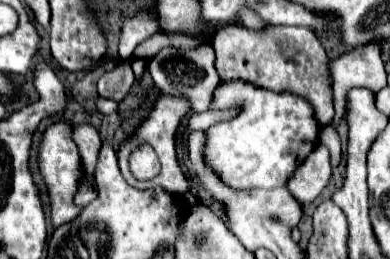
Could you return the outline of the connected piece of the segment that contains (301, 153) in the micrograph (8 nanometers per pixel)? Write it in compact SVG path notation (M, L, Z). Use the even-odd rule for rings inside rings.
M228 80L216 86L208 110L222 112L230 108L238 108L234 118L216 122L204 132L206 166L234 190L286 186L290 176L302 166L302 160L316 148L318 118L312 104L300 94L256 88L256 84L246 84L246 80Z

